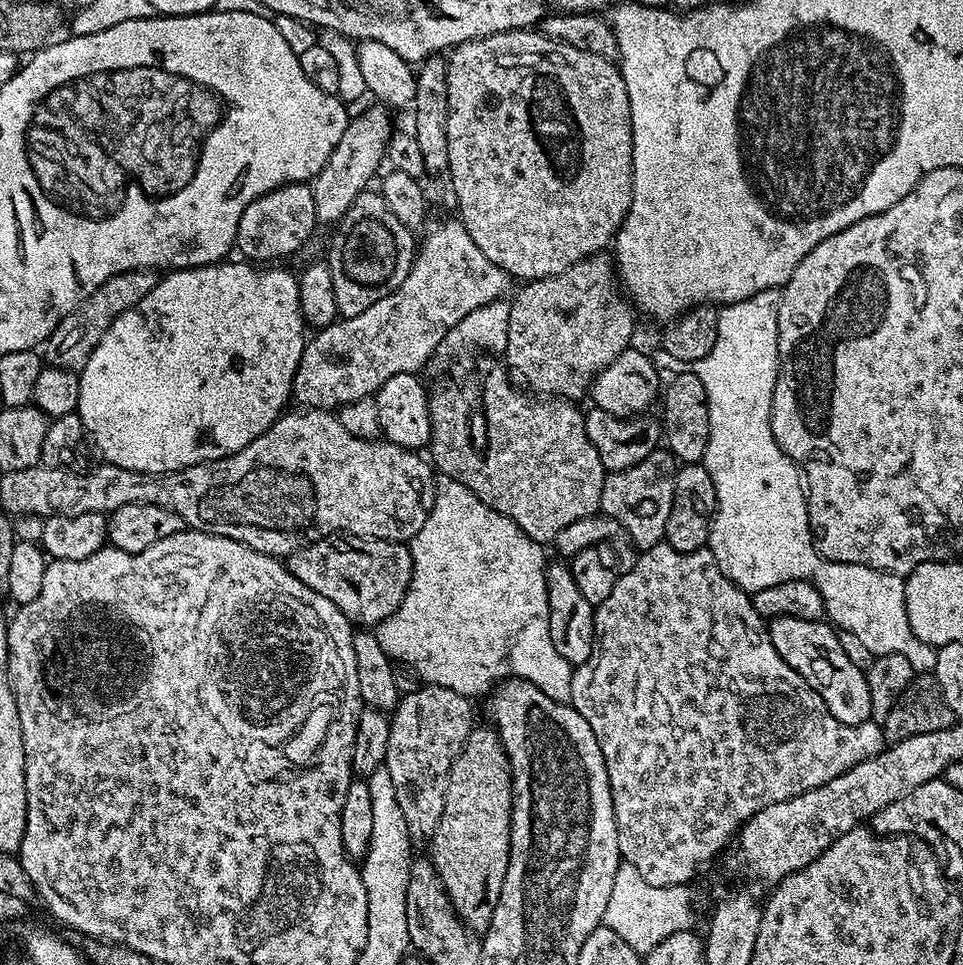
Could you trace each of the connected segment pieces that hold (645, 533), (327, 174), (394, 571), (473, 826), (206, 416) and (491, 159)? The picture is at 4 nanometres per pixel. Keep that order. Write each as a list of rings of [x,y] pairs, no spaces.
[[[657,450],[646,454],[638,466],[626,470],[608,472],[604,477],[600,512],[616,520],[637,549],[653,548],[664,540],[666,518],[670,518],[670,506],[674,498],[674,478],[678,461],[671,452]]]
[[[384,106],[376,107],[380,108],[368,108],[361,116],[353,115],[349,119],[344,132],[341,132],[338,138],[334,154],[330,154],[326,166],[322,166],[319,174],[312,177],[310,187],[314,196],[314,206],[321,213],[339,213],[345,206],[352,204],[354,198],[358,198],[361,192],[371,185],[368,183],[371,182],[372,175],[381,171],[380,163],[385,163],[388,140],[392,137],[394,125],[388,117],[389,109]]]
[[[316,538],[307,546],[298,548],[291,553],[287,557],[286,567],[294,578],[298,578],[304,583],[305,589],[312,591],[313,588],[316,596],[334,602],[337,613],[341,617],[351,620],[353,625],[375,626],[381,624],[386,618],[390,618],[390,614],[394,614],[398,610],[412,577],[412,554],[400,542],[365,540],[363,538],[349,542],[344,538]]]
[[[473,727],[448,771],[442,818],[430,837],[432,860],[440,871],[439,883],[456,915],[476,934],[488,931],[510,858],[512,773],[503,753],[495,727]]]
[[[248,262],[240,264],[206,264],[203,268],[182,268],[167,273],[164,281],[153,283],[152,289],[130,310],[126,310],[106,330],[102,342],[90,354],[84,368],[79,369],[80,397],[78,398],[78,415],[84,423],[85,433],[91,443],[100,447],[100,452],[107,463],[134,470],[135,472],[150,472],[163,474],[165,472],[180,472],[195,464],[205,464],[207,460],[221,460],[224,456],[232,456],[242,450],[254,438],[258,438],[285,411],[284,403],[292,392],[292,383],[298,378],[299,362],[296,352],[303,352],[306,335],[306,325],[300,313],[298,302],[297,273],[287,272],[284,266],[253,266]]]
[[[536,30],[499,32],[480,40],[468,40],[451,49],[446,60],[444,81],[448,95],[448,115],[444,117],[444,130],[448,143],[448,176],[452,180],[452,192],[460,207],[458,219],[466,226],[474,246],[490,258],[509,277],[530,280],[545,280],[557,276],[587,256],[597,255],[620,230],[620,223],[632,201],[632,115],[630,98],[626,94],[626,82],[619,67],[613,61],[566,46]]]

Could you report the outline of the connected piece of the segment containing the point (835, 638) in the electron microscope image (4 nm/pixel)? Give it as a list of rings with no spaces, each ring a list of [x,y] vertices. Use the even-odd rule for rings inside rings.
[[[774,616],[767,621],[766,635],[774,650],[800,675],[801,680],[820,697],[824,709],[842,724],[867,724],[872,720],[872,703],[867,675],[846,658],[837,629],[820,620],[799,620]]]

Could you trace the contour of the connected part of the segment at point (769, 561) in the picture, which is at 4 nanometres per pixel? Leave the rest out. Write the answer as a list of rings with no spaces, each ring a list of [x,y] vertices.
[[[774,288],[723,305],[716,313],[714,346],[706,358],[697,360],[694,365],[697,378],[702,381],[702,386],[706,386],[710,410],[710,434],[702,463],[716,491],[716,510],[712,513],[707,547],[714,554],[718,567],[749,594],[766,590],[766,586],[778,586],[778,582],[810,581],[824,595],[827,619],[840,632],[854,634],[854,638],[858,638],[858,642],[862,642],[873,657],[900,654],[906,662],[910,662],[913,673],[931,673],[936,667],[936,648],[922,642],[914,630],[910,630],[904,580],[899,575],[868,568],[864,564],[838,564],[834,560],[825,560],[814,543],[812,527],[808,524],[808,498],[802,473],[772,437],[772,423],[769,420],[776,370],[780,367],[779,309],[780,292]]]

